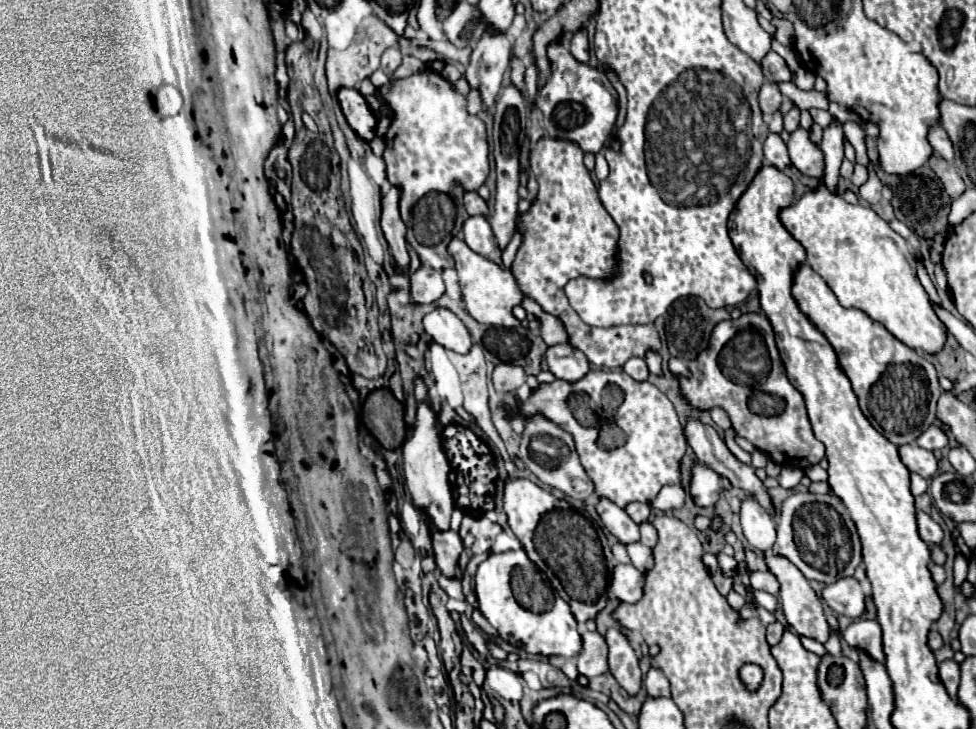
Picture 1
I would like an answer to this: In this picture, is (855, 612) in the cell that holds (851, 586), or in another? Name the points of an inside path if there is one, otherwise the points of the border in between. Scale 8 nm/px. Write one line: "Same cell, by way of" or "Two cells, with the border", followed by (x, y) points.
Same cell, by way of (855, 599)

